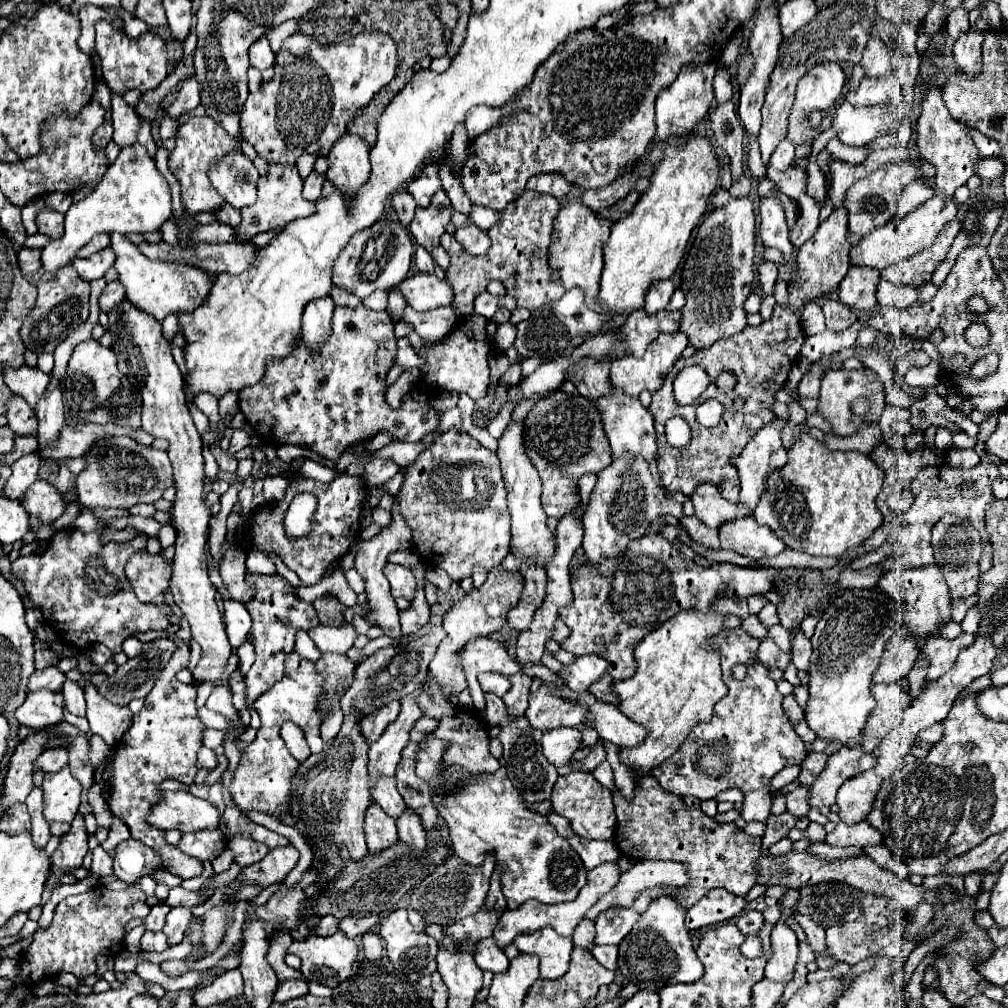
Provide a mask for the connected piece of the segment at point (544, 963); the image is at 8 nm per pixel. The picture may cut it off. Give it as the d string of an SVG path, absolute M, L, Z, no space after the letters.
M542 928L530 934L520 934L514 940L516 948L526 954L540 958L540 978L556 980L566 974L568 960L572 954L572 938L560 936L552 928Z

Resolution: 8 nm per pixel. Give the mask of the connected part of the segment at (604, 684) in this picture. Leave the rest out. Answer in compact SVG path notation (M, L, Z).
M604 674L604 676L600 676L600 680L596 680L596 682L588 688L588 692L594 694L598 700L616 704L616 698L610 694L610 684L612 684L612 678L610 678L608 674Z

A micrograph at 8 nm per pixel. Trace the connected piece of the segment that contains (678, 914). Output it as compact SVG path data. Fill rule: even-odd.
M660 894L650 902L646 912L640 914L640 920L632 932L620 942L618 966L620 972L640 986L640 990L660 990L668 984L678 982L696 982L702 974L702 962L696 958L690 932L684 924L686 908L676 902L670 894Z

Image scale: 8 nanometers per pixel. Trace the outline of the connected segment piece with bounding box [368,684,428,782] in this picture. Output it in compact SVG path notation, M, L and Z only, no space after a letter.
M422 684L418 690L414 690L412 694L404 696L404 700L400 700L402 702L400 716L392 724L388 724L380 740L370 744L370 752L368 752L370 782L376 782L380 776L394 776L396 764L400 760L400 752L408 744L410 730L414 728L416 720L424 716L424 712L418 706L418 696L424 692L424 688L428 686Z

